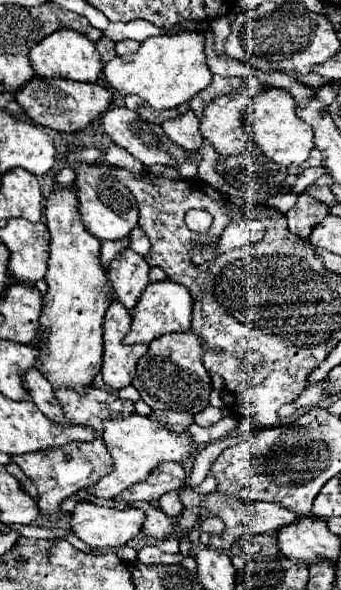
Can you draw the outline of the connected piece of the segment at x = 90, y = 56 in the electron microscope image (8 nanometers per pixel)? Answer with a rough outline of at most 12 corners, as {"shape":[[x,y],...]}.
{"shape":[[60,29],[28,53],[40,77],[96,81],[94,43]]}

